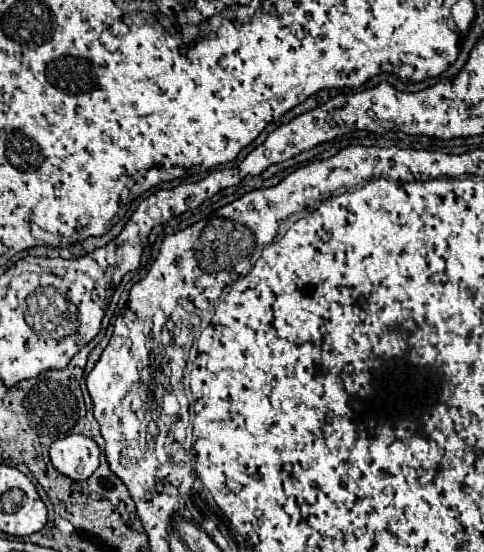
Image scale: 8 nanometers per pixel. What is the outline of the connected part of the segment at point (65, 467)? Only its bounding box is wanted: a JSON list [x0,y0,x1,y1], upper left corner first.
[50,435,100,481]

